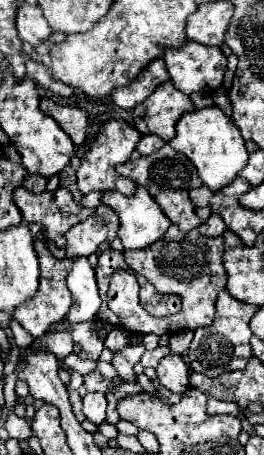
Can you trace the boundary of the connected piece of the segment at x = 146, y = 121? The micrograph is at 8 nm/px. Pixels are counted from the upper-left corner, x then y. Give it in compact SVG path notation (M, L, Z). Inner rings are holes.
M168 80L166 84L160 84L150 98L134 108L132 118L140 134L156 134L170 142L174 138L174 126L178 118L192 110L196 108L190 96L178 92L178 88L174 88L174 84Z

